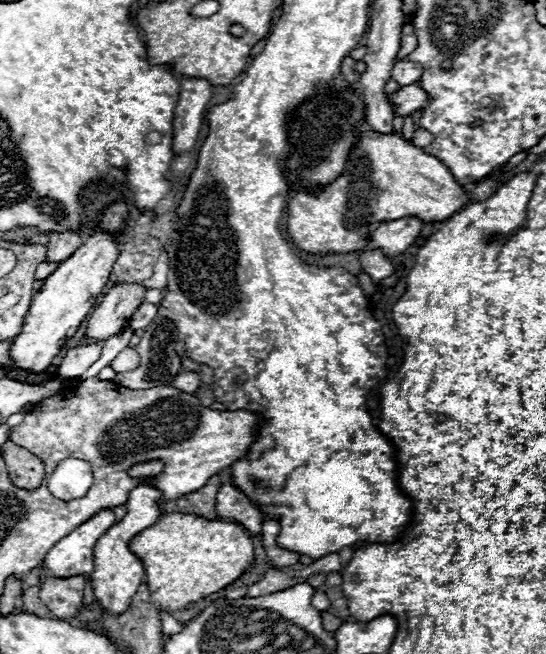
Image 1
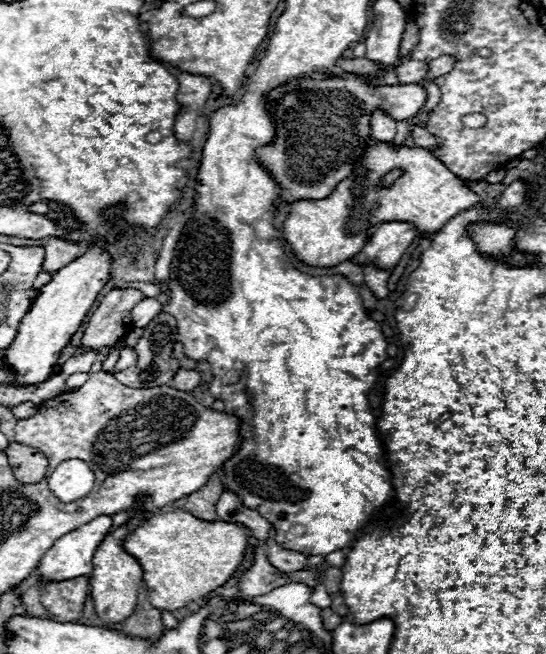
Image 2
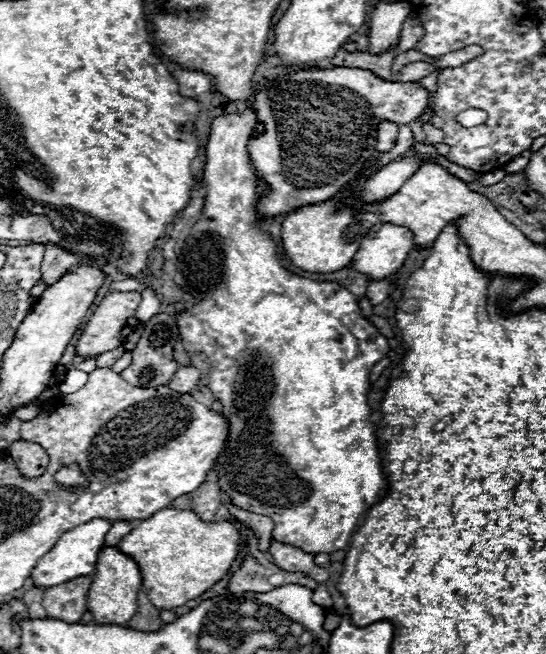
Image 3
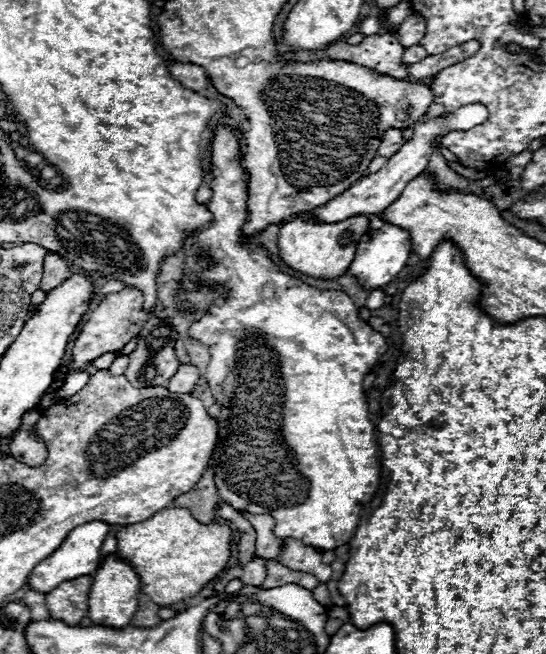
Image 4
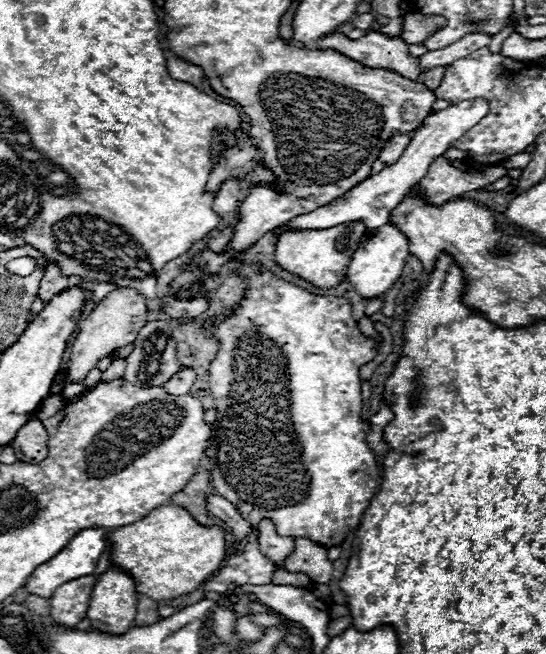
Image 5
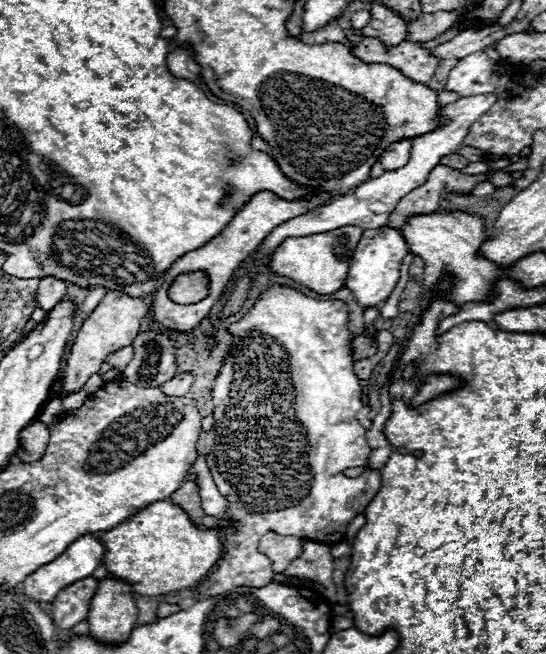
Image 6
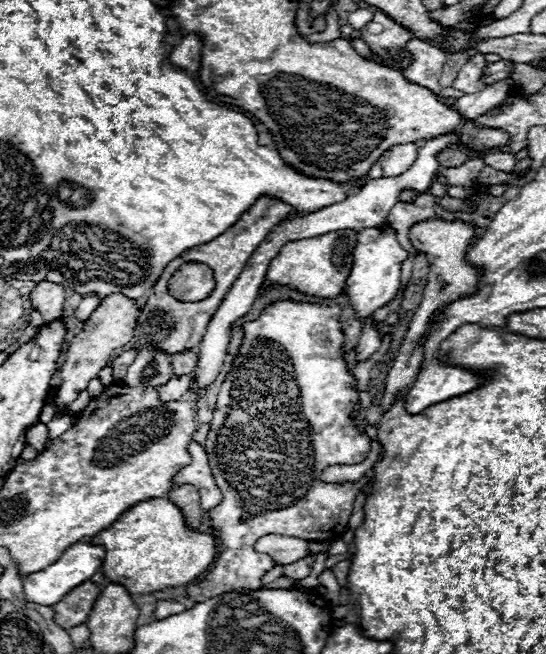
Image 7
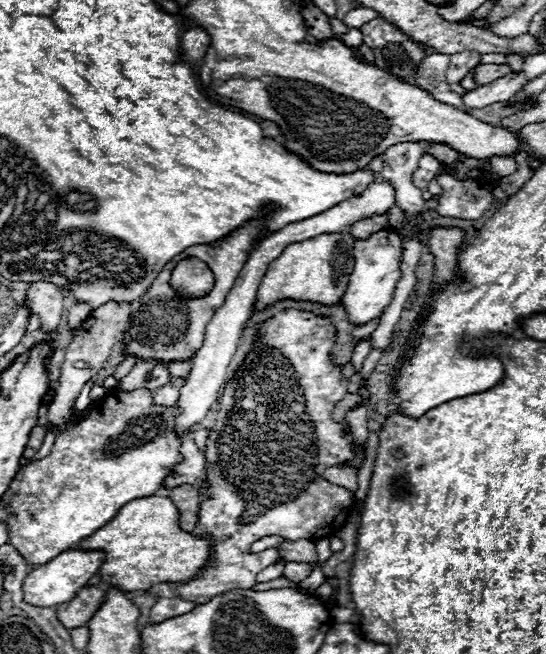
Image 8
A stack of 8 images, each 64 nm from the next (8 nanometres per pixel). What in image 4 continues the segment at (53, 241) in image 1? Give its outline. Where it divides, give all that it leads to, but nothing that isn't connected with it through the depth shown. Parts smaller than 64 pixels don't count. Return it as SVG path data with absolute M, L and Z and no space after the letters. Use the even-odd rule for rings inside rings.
M46 252L46 258L44 258L44 274L42 274L40 288L44 292L48 292L54 286L62 284L72 274L76 274L76 268L66 258L60 258L60 254Z

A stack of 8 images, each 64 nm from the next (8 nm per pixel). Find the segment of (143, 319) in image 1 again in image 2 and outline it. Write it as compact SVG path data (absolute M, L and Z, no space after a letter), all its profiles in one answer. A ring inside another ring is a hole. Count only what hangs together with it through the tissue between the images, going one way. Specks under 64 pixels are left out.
M144 298L138 306L136 312L132 314L132 326L134 328L144 328L154 316L158 316L162 312L162 306L158 304L158 300L152 298Z

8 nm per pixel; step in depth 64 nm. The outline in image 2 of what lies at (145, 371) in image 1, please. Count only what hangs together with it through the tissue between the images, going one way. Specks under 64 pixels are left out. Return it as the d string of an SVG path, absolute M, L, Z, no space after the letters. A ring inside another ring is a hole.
M158 314L146 328L142 338L138 340L138 344L134 346L134 352L138 356L138 364L116 372L116 380L124 382L130 388L154 388L154 386L164 386L170 384L170 380L174 378L176 370L180 368L178 360L172 356L172 346L176 342L176 320L170 314Z

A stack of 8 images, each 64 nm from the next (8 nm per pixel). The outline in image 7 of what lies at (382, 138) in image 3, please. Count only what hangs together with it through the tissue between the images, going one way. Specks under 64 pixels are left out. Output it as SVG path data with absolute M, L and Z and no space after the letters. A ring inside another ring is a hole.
M396 144L390 150L386 150L380 158L384 176L398 176L404 170L410 168L410 164L416 160L416 144Z

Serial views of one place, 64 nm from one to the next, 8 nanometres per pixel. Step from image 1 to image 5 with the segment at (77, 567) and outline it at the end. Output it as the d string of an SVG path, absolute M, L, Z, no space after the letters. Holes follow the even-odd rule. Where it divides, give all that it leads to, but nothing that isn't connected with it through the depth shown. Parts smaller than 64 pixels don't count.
M84 528L80 530L66 546L62 552L58 552L54 558L50 558L48 562L40 564L26 580L26 590L30 594L36 594L36 596L42 596L42 598L50 598L52 592L62 586L64 582L70 582L70 580L76 580L80 576L90 576L94 574L96 570L96 562L100 558L100 554L104 552L106 548L106 534L108 530L106 528Z

